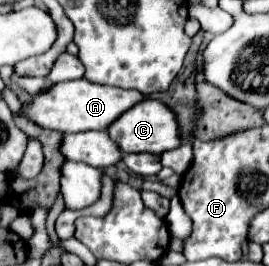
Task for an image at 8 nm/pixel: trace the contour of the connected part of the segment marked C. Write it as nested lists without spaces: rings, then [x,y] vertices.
[[[147,99],[147,103],[139,103],[139,107],[133,107],[123,115],[123,119],[117,119],[109,129],[111,139],[121,147],[123,153],[165,153],[181,145],[181,133],[179,133],[179,121],[177,113],[165,105],[159,99]]]

